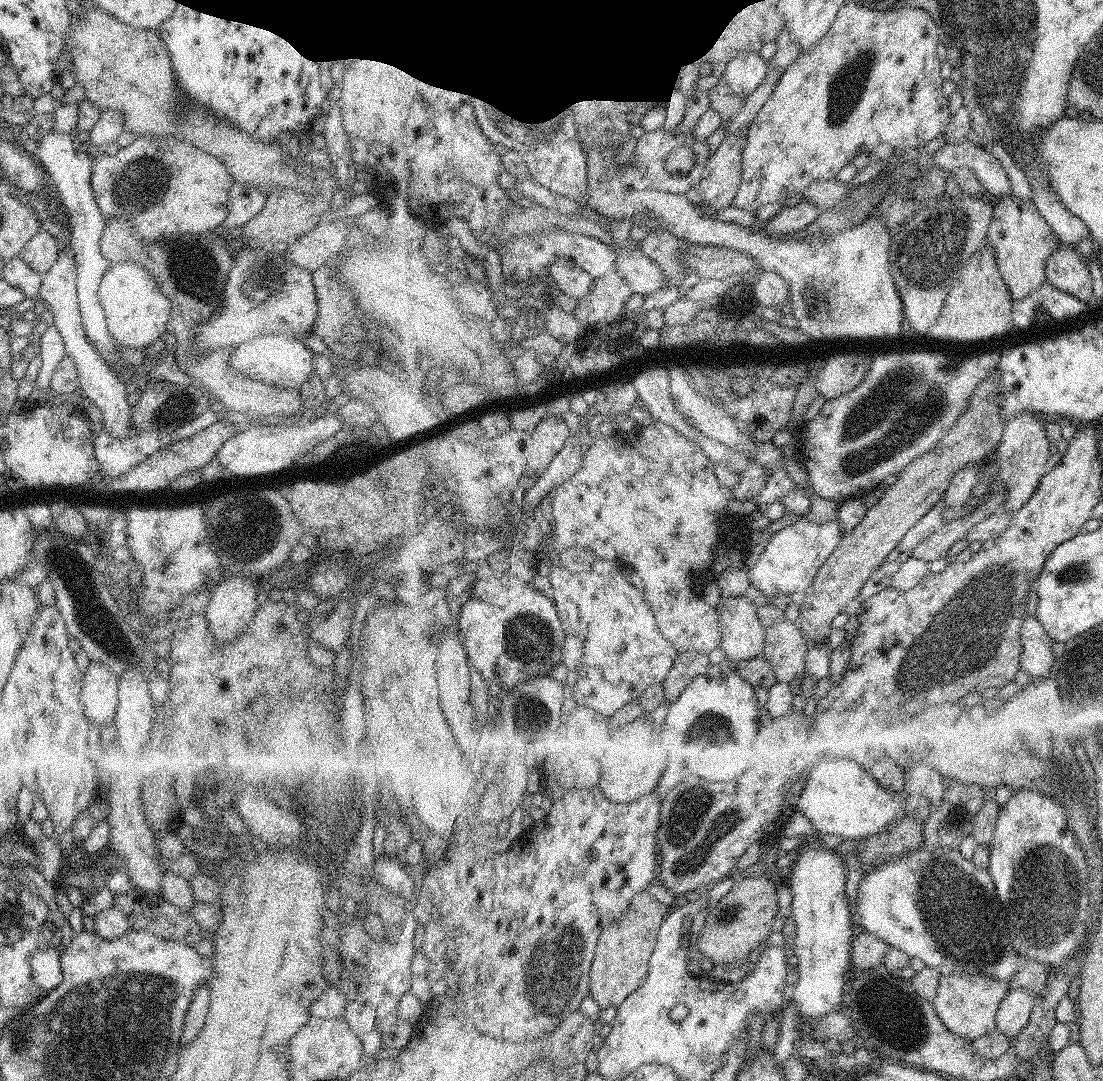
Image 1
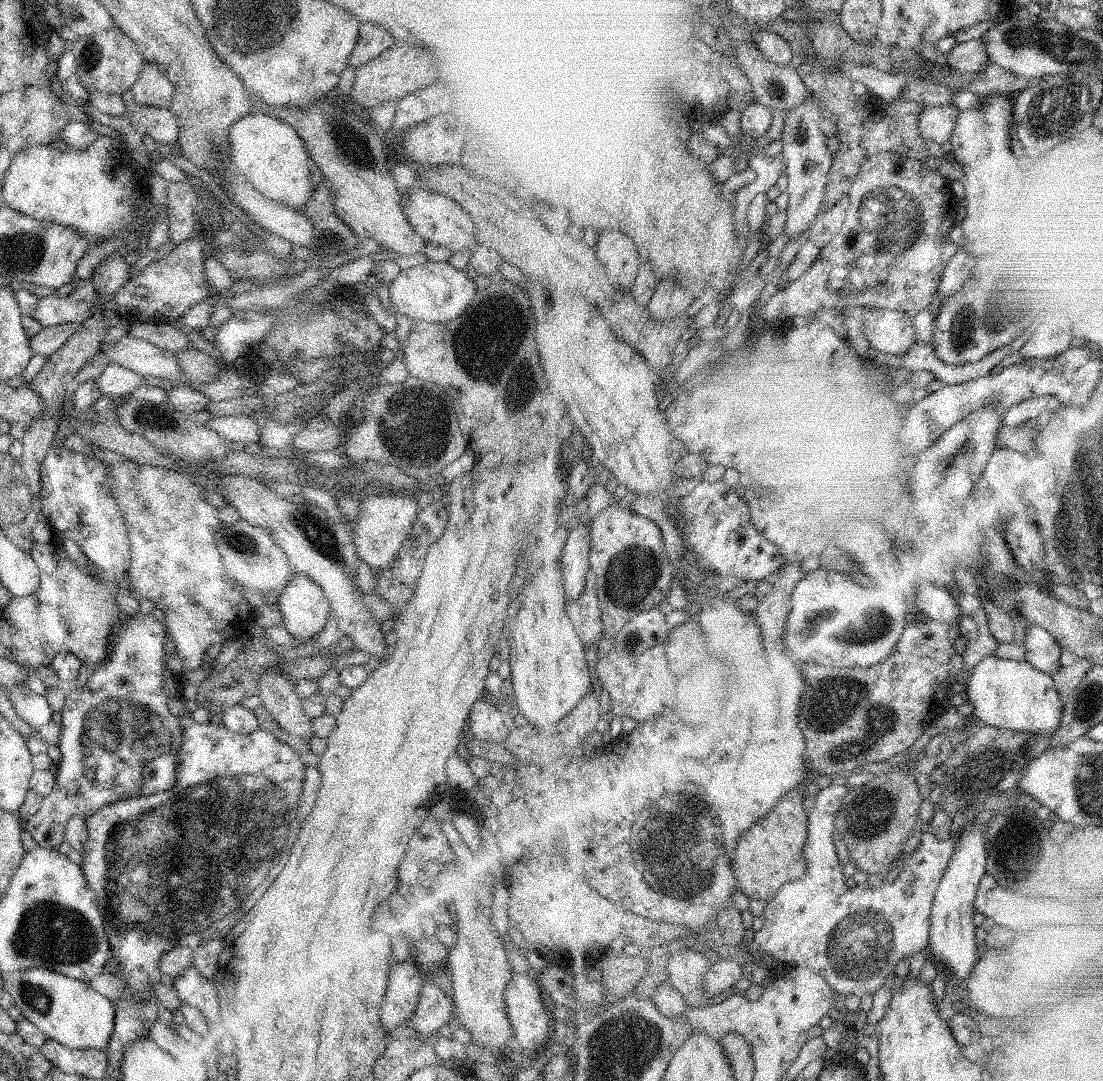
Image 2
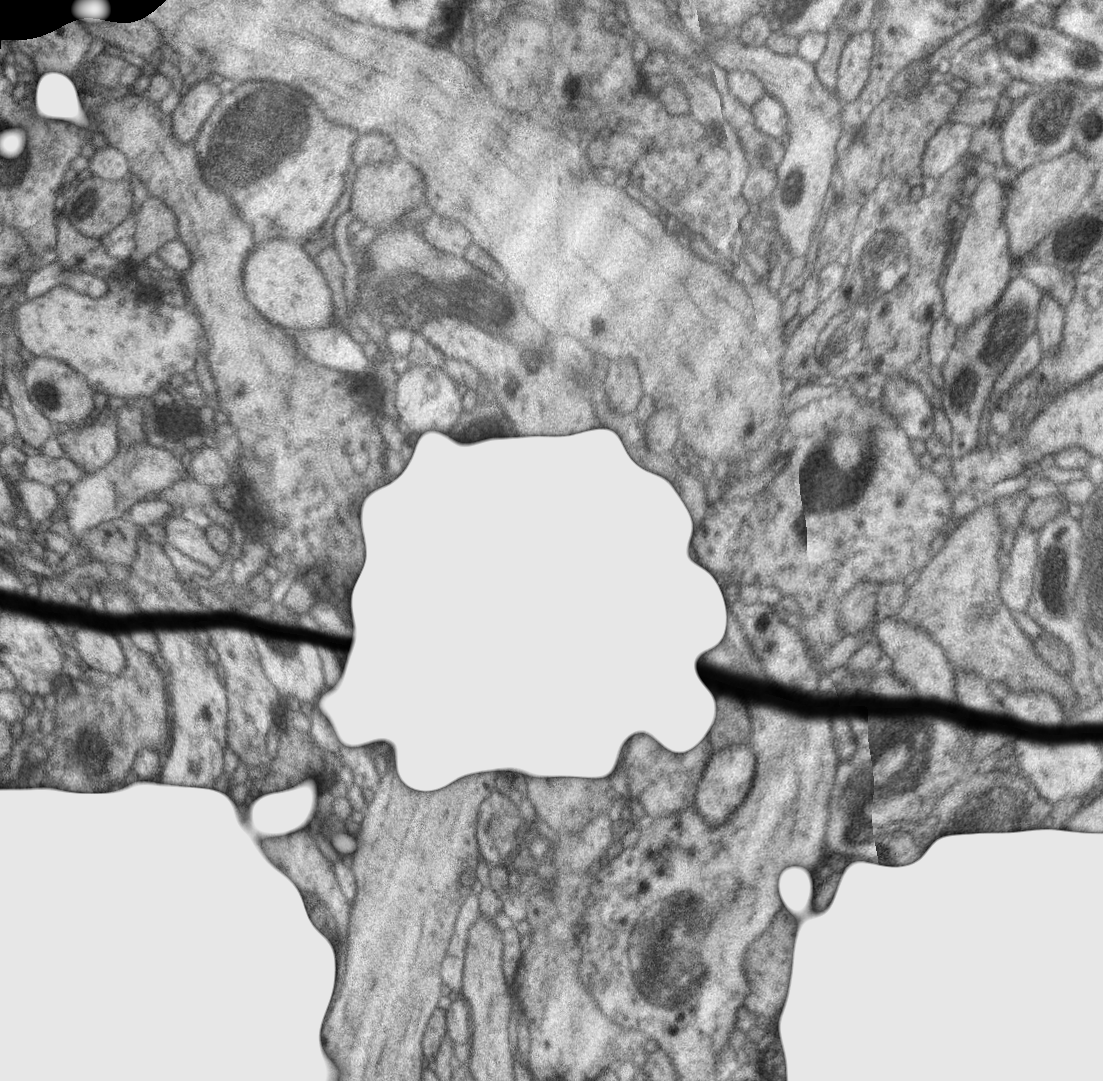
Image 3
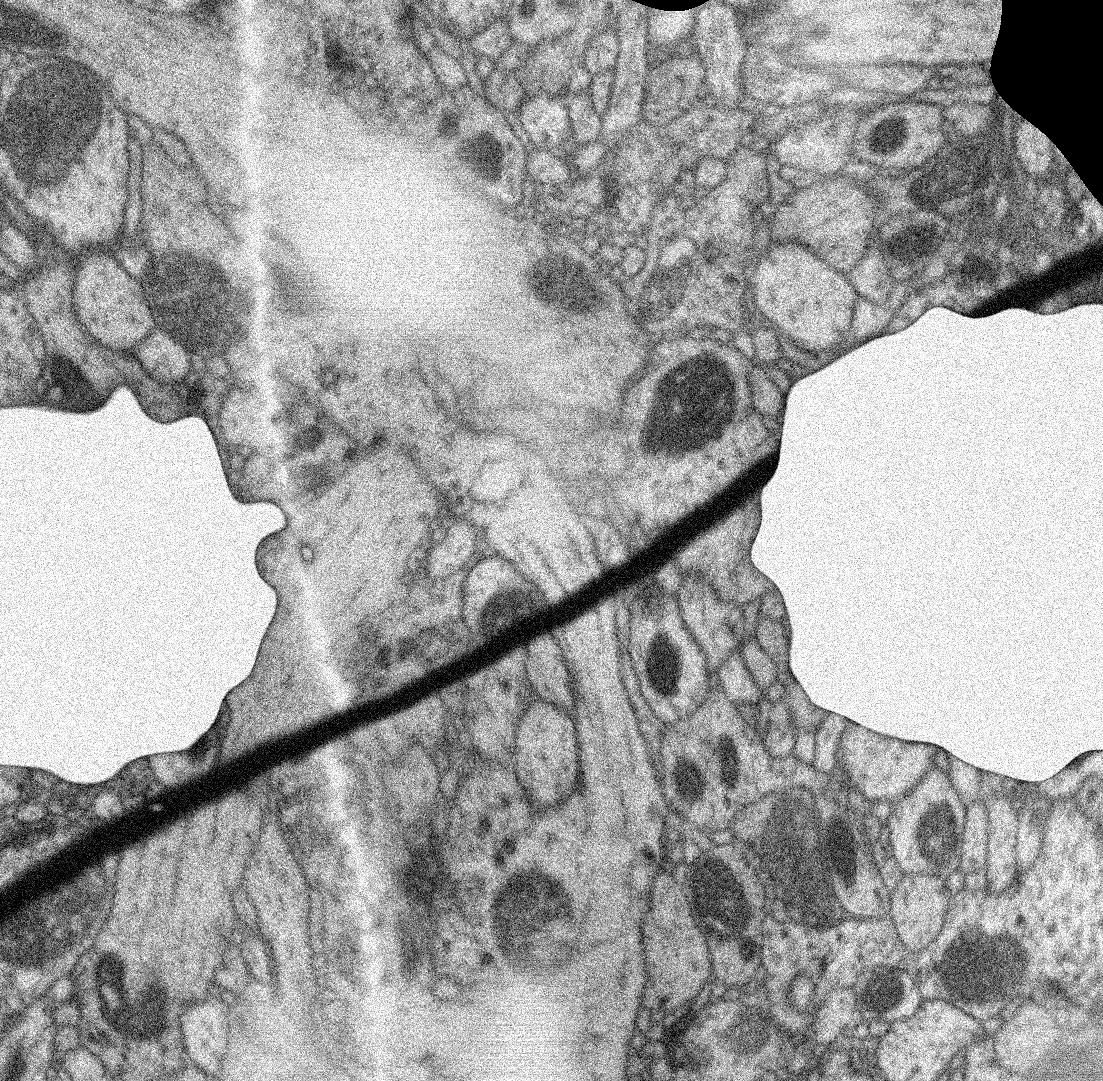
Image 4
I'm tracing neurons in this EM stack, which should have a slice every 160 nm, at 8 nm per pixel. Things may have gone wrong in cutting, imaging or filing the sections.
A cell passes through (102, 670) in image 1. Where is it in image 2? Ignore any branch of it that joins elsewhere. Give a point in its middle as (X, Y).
(256, 564)

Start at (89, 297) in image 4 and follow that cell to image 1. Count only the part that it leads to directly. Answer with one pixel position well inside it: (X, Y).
(136, 312)

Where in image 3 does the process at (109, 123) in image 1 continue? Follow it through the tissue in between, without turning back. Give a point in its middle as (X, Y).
(199, 100)

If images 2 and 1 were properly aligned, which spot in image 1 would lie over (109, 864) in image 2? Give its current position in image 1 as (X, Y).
(1, 1064)

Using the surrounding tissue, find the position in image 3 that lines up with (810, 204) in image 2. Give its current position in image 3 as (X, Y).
(801, 269)

